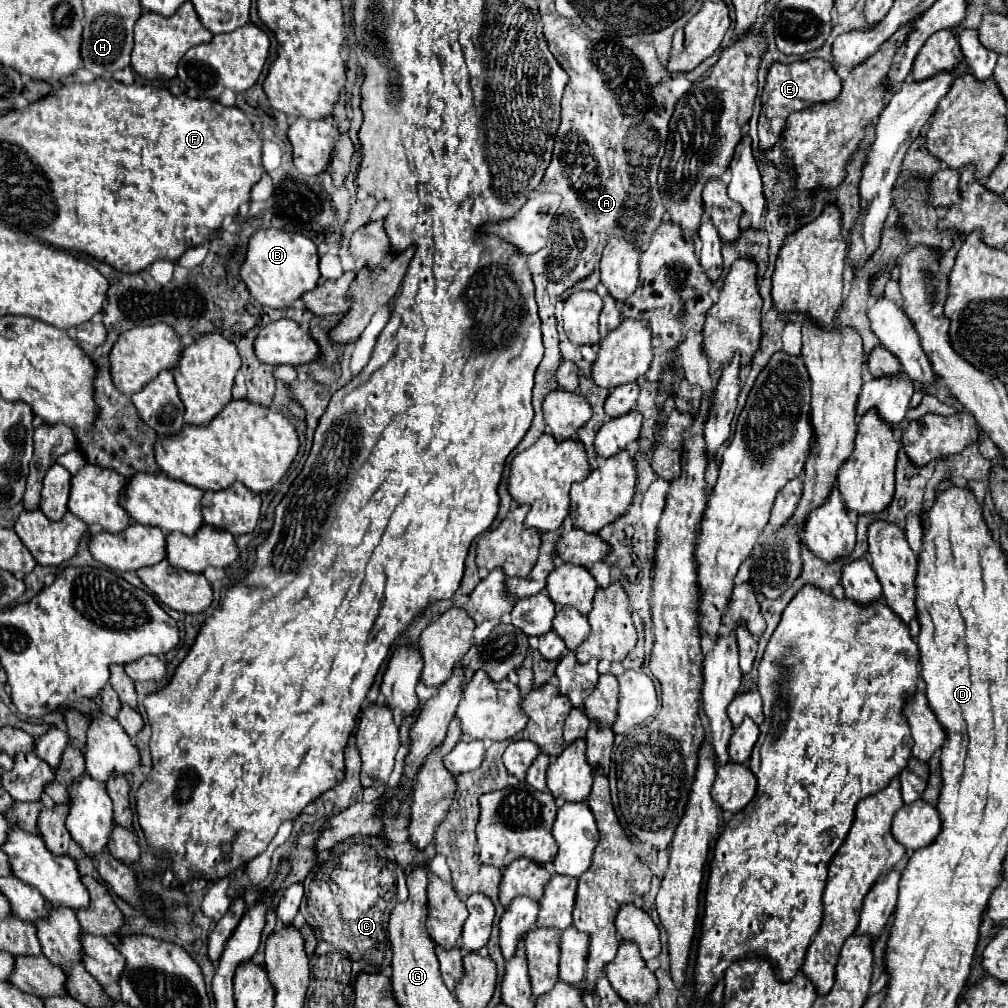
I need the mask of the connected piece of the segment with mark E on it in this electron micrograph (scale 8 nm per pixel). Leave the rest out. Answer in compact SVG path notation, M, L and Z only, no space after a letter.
M807 59L795 61L789 65L773 63L767 73L767 83L761 97L761 117L759 117L759 147L771 149L777 141L781 141L781 131L785 119L793 111L803 111L815 103L829 103L841 91L841 79L835 71L835 65L823 59Z

